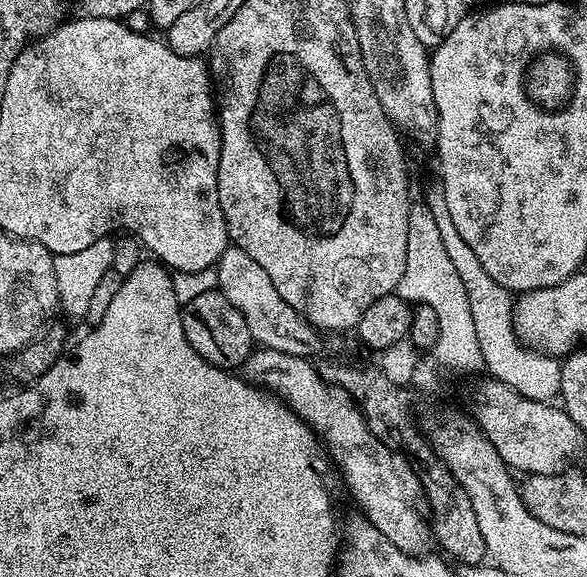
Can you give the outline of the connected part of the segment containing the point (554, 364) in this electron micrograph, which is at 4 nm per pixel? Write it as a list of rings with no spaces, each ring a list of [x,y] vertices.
[[[433,179],[433,182],[426,187],[423,201],[432,212],[432,218],[439,227],[440,238],[443,239],[444,250],[447,251],[448,258],[451,259],[456,273],[460,276],[460,282],[467,291],[468,306],[471,307],[472,322],[475,323],[475,334],[482,351],[482,363],[487,371],[489,369],[488,376],[519,391],[519,395],[527,399],[552,402],[561,391],[561,361],[529,348],[517,337],[513,326],[514,294],[499,283],[495,283],[491,275],[487,275],[483,263],[479,263],[479,258],[475,256],[475,251],[471,251],[471,247],[463,240],[463,235],[459,235],[455,222],[451,220],[447,195],[443,191],[440,179]]]

